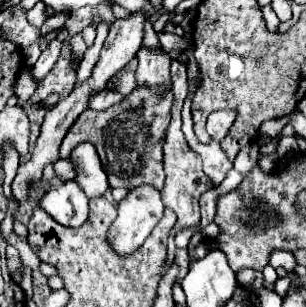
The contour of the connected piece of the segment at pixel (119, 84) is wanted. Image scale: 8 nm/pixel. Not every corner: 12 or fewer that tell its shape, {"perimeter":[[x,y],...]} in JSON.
{"perimeter":[[133,58],[107,86],[115,86],[123,96],[135,90],[135,66]]}

